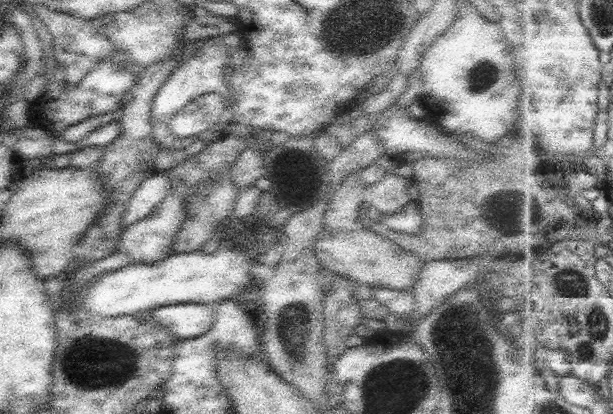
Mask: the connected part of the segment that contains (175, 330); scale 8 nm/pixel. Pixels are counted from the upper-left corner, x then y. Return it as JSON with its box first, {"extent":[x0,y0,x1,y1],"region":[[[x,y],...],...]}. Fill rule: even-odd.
{"extent":[144,303,215,339],"region":[[[182,303],[180,305],[170,305],[170,306],[161,306],[150,312],[144,313],[148,314],[148,318],[156,321],[158,325],[164,325],[168,330],[172,331],[173,336],[176,339],[187,339],[196,338],[199,334],[204,334],[212,323],[215,321],[215,305],[201,305],[201,304],[192,304],[192,303]]]}

